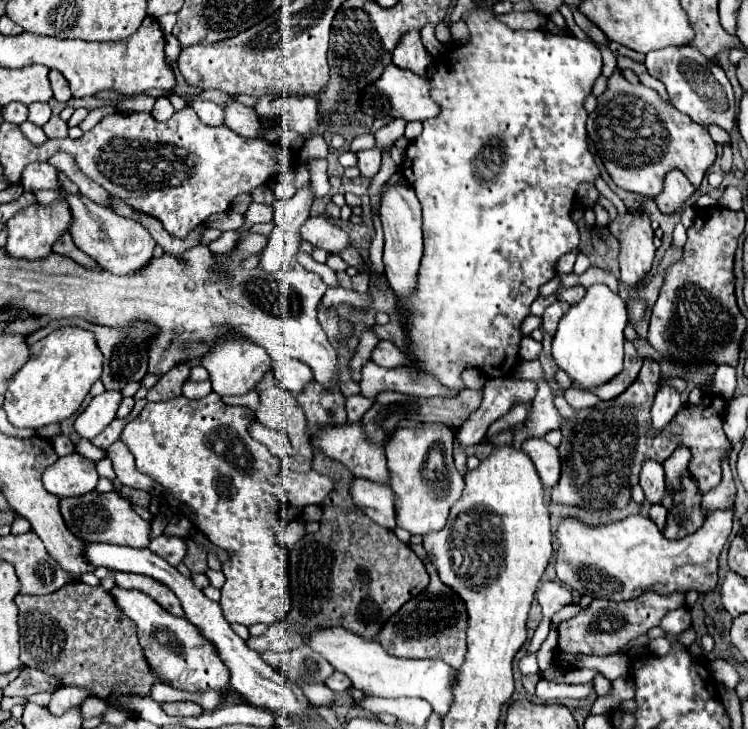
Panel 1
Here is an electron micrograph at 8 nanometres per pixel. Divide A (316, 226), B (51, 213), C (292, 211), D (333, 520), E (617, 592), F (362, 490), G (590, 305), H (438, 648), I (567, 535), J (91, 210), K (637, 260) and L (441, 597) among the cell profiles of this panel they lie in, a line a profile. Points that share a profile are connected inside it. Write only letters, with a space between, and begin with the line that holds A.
A
B
C
D
E I
F
G
H L
J
K

